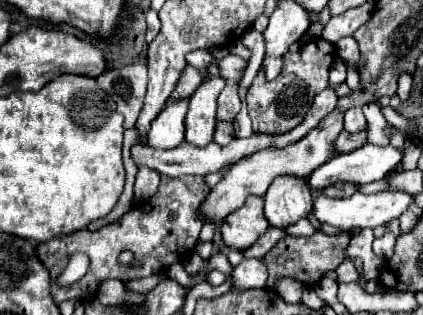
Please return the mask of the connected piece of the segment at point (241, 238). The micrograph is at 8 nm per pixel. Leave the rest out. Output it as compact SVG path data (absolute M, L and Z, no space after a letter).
M248 196L242 208L222 220L220 230L228 248L246 250L268 230L268 226L270 224L264 218L264 200L258 196Z

